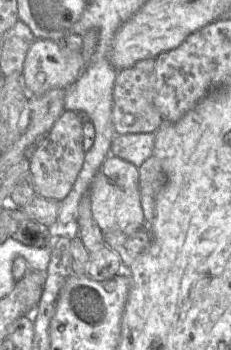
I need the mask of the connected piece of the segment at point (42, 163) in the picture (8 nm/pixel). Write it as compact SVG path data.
M64 110L49 132L34 142L36 149L30 157L29 172L33 176L36 195L58 202L68 196L84 163L86 152L82 142L83 122L76 112Z

